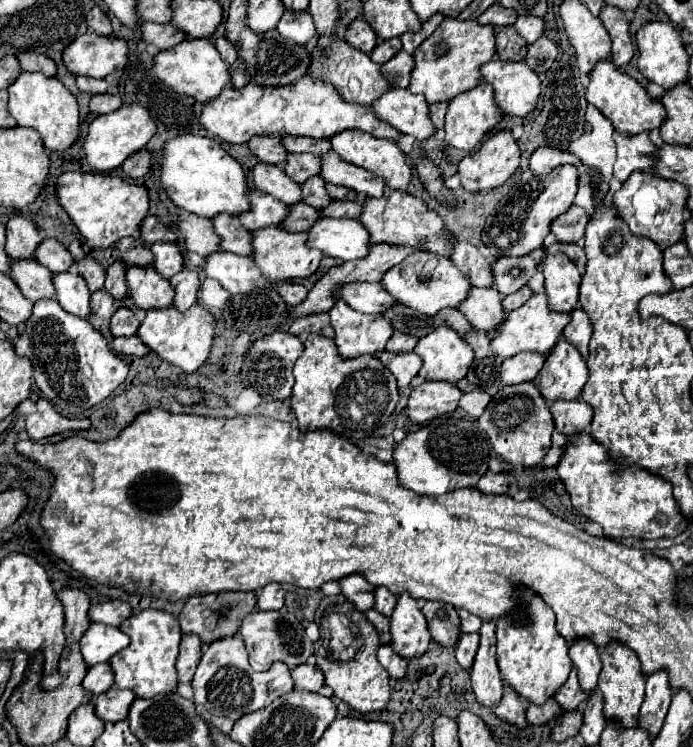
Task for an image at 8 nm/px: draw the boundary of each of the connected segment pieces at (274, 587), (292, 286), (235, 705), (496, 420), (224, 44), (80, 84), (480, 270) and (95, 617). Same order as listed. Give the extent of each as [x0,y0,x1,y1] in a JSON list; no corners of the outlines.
[[257,584,285,610],[277,282,309,308],[191,634,293,720],[479,382,555,466],[215,38,237,64],[77,76,107,94],[449,242,493,286],[89,600,131,626]]

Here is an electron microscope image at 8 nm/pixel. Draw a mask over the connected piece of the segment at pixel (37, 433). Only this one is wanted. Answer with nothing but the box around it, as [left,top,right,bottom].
[25,400,91,440]

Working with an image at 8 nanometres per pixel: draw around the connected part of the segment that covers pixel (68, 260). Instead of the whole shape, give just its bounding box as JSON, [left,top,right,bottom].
[35,238,73,274]

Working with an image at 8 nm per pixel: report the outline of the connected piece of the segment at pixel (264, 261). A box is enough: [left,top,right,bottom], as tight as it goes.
[253,228,323,282]

